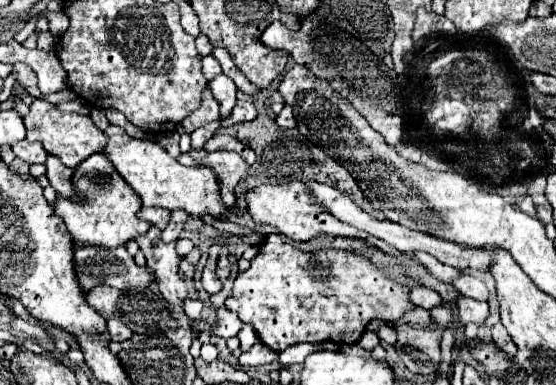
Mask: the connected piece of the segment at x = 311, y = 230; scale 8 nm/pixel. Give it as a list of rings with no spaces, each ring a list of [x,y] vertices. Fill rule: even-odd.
[[[288,181],[288,183],[280,183],[280,185],[268,185],[262,183],[258,187],[254,187],[252,191],[246,191],[246,203],[248,203],[248,213],[252,215],[252,219],[256,223],[270,223],[274,225],[280,233],[284,233],[286,237],[294,239],[294,241],[308,241],[320,233],[326,233],[330,237],[362,237],[368,241],[368,245],[376,245],[382,251],[388,253],[398,253],[394,247],[390,247],[388,243],[366,235],[364,231],[358,231],[350,225],[340,223],[338,219],[334,219],[330,213],[326,213],[322,207],[314,207],[310,201],[310,193],[306,187],[302,187],[300,181]]]

